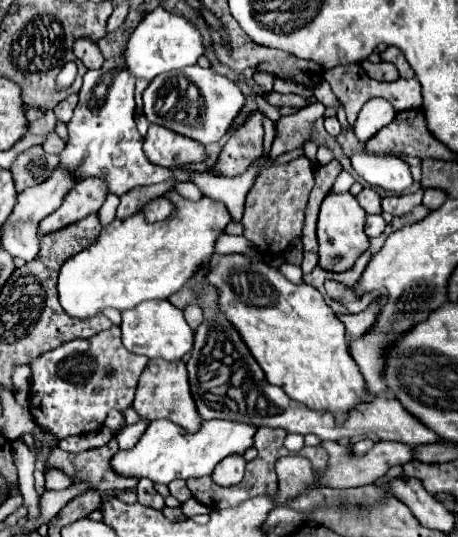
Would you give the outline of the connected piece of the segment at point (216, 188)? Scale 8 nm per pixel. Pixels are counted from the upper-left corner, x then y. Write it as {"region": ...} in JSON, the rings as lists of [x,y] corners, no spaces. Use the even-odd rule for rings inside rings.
{"region":[[[250,166],[238,178],[226,178],[226,176],[212,176],[208,172],[198,172],[198,170],[186,170],[192,174],[192,182],[200,188],[200,192],[212,200],[220,200],[228,206],[228,212],[236,222],[240,222],[242,212],[244,212],[244,198],[248,188],[252,184],[261,168]]]}

